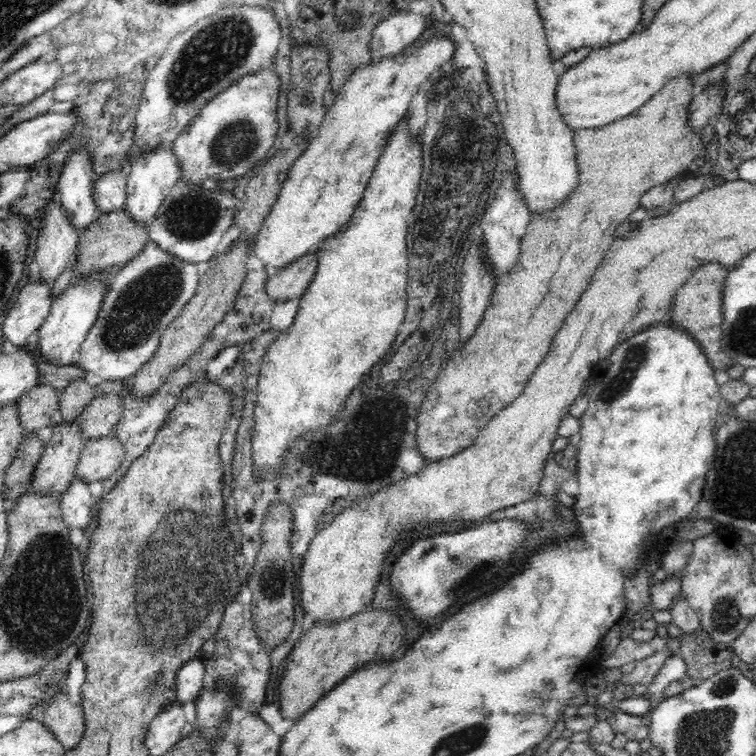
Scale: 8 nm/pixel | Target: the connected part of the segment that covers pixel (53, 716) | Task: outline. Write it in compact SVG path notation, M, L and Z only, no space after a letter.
M65 689L50 696L43 712L43 722L62 742L65 750L76 746L85 731L84 709L81 703L71 702Z

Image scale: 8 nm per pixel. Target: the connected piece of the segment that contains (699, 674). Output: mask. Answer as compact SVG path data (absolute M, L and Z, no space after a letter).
M704 628L681 635L679 654L687 665L686 673L695 683L732 667L732 649L714 642Z

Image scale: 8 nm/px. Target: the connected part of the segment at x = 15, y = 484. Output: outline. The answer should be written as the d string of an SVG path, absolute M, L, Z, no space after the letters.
M36 432L22 438L17 454L5 472L3 491L9 506L14 504L20 494L24 494L33 479L33 474L47 445L38 438Z

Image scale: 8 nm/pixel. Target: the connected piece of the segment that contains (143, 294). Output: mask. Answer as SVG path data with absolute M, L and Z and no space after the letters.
M148 241L147 245L126 263L126 266L113 275L110 292L103 300L99 316L81 344L77 365L104 381L131 379L154 356L164 331L195 296L199 280L196 263L184 262L183 259L168 254L155 242Z

